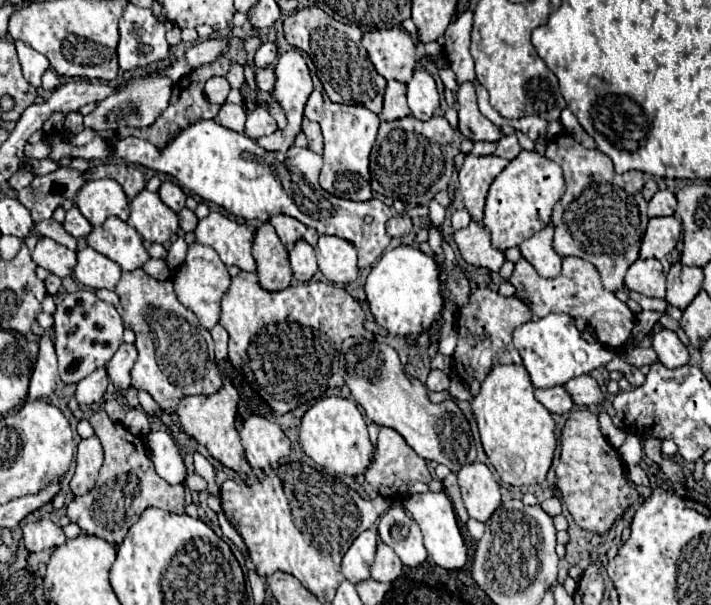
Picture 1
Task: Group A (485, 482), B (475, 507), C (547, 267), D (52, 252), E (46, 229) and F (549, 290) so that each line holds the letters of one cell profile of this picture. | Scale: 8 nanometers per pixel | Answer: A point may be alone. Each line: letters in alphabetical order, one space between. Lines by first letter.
A B
C
D
E
F

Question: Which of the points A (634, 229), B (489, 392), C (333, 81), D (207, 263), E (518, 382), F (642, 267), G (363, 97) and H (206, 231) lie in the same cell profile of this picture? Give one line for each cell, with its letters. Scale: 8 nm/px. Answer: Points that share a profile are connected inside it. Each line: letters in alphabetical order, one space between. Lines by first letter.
A
B E
C G
D
F
H

